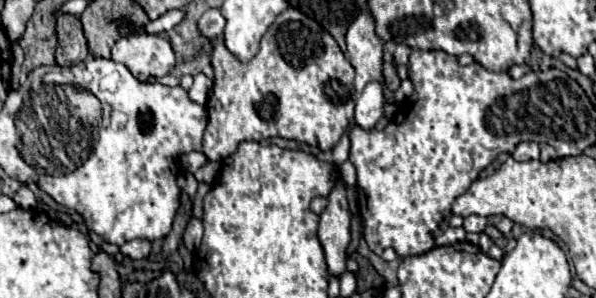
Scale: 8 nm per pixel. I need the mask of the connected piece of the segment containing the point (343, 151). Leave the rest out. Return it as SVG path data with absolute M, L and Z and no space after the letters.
M344 134L332 151L327 152L321 151L316 156L321 161L327 161L330 163L340 165L348 160L349 150L350 150L349 136Z

